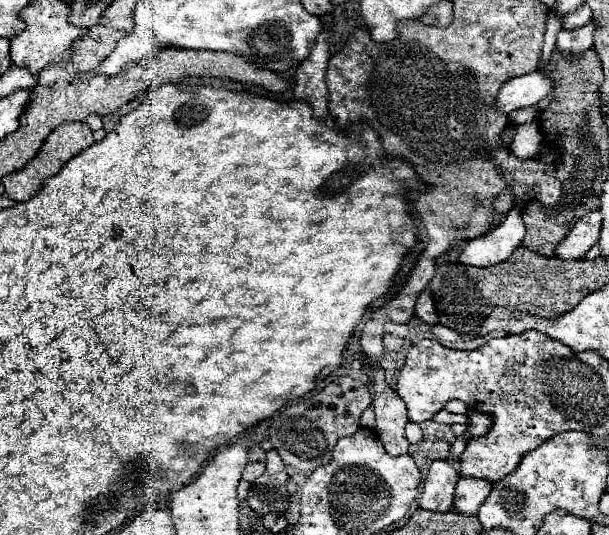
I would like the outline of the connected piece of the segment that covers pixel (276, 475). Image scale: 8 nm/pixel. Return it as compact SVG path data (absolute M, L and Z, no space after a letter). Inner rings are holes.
M271 449L267 453L267 469L251 485L247 505L257 515L267 515L271 511L283 513L287 509L287 503L289 503L287 501L287 489L285 489L287 479L289 479L289 475L287 475L285 463L281 461L279 453L275 449Z

